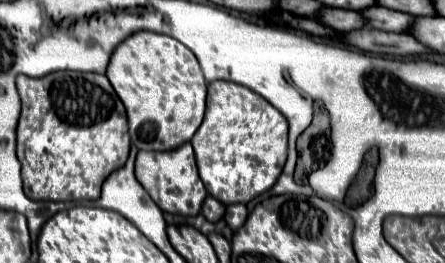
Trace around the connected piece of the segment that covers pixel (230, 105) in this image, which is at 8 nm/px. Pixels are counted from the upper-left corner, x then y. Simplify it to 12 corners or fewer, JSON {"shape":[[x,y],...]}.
{"shape":[[238,83],[208,85],[192,147],[208,193],[278,181],[288,123]]}

